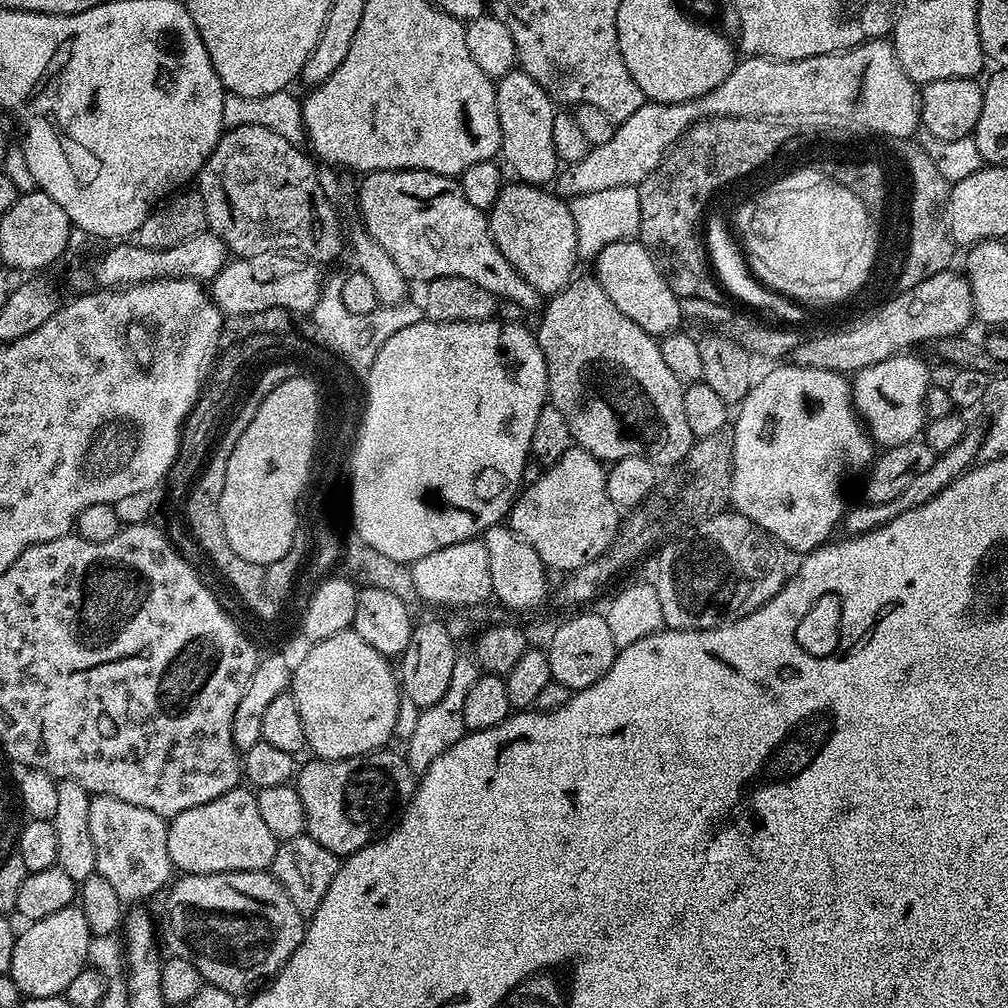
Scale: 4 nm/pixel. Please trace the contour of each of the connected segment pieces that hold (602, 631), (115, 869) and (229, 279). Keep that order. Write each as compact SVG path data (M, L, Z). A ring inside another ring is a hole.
M586 610L577 611L577 616L562 621L553 630L548 644L546 643L552 679L573 690L594 686L594 682L598 682L598 678L602 678L602 674L610 670L618 651L614 637L610 634L606 616L600 612L598 614L582 611Z
M92 796L90 838L94 841L95 875L106 878L122 901L144 902L140 900L155 892L163 893L173 879L170 850L166 850L167 833L168 820L154 814L154 810L142 810L142 806L122 802L122 798Z
M286 252L232 258L210 282L210 295L225 317L254 314L271 308L284 308L293 314L310 314L322 291L320 272L317 265L293 258Z

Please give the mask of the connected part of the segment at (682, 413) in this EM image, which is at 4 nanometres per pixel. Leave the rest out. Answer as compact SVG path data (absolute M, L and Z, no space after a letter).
M591 275L588 276L582 277L581 280L580 277L573 279L567 288L556 293L543 305L544 317L540 320L540 329L535 329L534 332L548 367L548 400L554 406L558 406L558 410L562 410L562 415L566 418L566 426L570 426L573 441L579 447L585 448L590 454L597 456L601 462L615 462L622 458L641 456L651 460L657 466L663 466L663 464L679 465L680 461L688 457L688 451L691 450L694 443L690 425L686 422L686 411L683 405L685 385L681 384L678 378L674 378L670 366L666 366L657 337L642 330L642 326L638 326L638 322L630 322L630 318L626 318L626 314L622 314L622 310L618 310L618 306L614 306L614 302L610 302L610 294L606 294L600 281Z

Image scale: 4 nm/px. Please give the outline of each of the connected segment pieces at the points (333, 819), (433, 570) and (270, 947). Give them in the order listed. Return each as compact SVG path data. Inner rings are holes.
M388 751L367 752L365 756L351 756L345 760L308 758L305 764L303 761L299 765L294 777L294 787L298 790L298 798L302 798L302 810L306 810L306 834L314 838L318 846L326 846L326 850L330 850L338 858L351 856L359 848L371 844L377 833L393 819L392 807L396 807L396 810L403 809L417 786L417 777L407 759L401 753L399 756L396 752Z
M483 539L454 542L454 546L442 546L442 550L434 550L434 554L426 554L426 558L413 560L410 567L416 595L428 604L468 610L474 604L485 603L492 596L490 557L486 554Z
M267 871L184 874L179 879L166 892L168 905L164 908L162 940L168 943L167 951L171 955L194 962L204 984L213 984L237 998L247 997L257 991L261 982L277 976L294 950L298 950L304 937L306 917L297 910L294 902L290 902L290 894L286 894L286 890L282 890L280 883Z

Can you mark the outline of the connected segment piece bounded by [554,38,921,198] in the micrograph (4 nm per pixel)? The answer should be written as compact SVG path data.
M881 38L878 40L868 40L864 44L858 45L856 48L845 48L843 52L831 52L830 54L822 54L821 56L811 56L810 58L802 58L801 60L774 60L770 56L748 56L741 59L726 78L726 82L722 82L722 86L718 86L714 90L710 90L710 94L706 94L702 98L694 98L686 102L678 102L677 104L654 104L646 102L638 110L634 110L634 114L630 114L630 118L619 121L614 130L614 138L610 138L610 142L602 142L602 146L592 147L586 154L586 158L582 158L582 162L577 164L569 164L557 175L554 181L554 191L561 198L571 198L573 196L589 196L598 190L610 190L614 186L638 186L648 175L667 157L674 138L693 124L707 120L714 116L760 116L760 115L782 115L783 112L834 112L840 113L840 116L851 121L853 125L861 124L871 132L881 132L886 135L893 135L896 138L902 138L907 141L909 138L917 135L918 129L921 127L920 122L920 93L918 85L912 81L906 74L906 70L902 70L902 66L896 57L896 45L891 39Z

